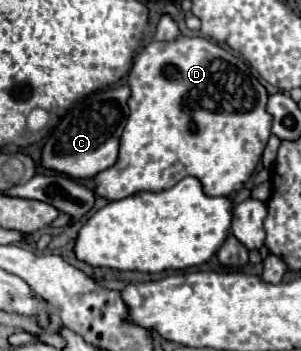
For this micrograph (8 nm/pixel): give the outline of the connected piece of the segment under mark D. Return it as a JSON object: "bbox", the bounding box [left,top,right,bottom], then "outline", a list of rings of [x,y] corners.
{"bbox":[94,35,272,201],"outline":[[[180,35],[180,39],[174,39],[174,41],[152,41],[150,45],[146,45],[142,49],[142,53],[134,59],[134,65],[132,65],[132,71],[128,75],[128,87],[132,91],[130,99],[128,99],[128,107],[130,107],[130,115],[128,115],[128,123],[122,131],[122,137],[120,137],[120,153],[118,153],[118,161],[104,169],[102,173],[98,173],[94,177],[94,191],[96,191],[96,197],[104,197],[108,201],[116,201],[116,199],[124,199],[128,195],[134,195],[138,191],[162,191],[162,189],[170,189],[174,187],[180,179],[192,175],[196,177],[202,187],[204,187],[204,193],[208,197],[228,197],[236,191],[240,191],[254,167],[258,165],[260,157],[262,157],[262,151],[264,151],[264,145],[270,137],[270,127],[272,127],[272,115],[268,115],[266,111],[266,99],[268,99],[268,91],[262,87],[262,83],[252,75],[250,67],[236,55],[232,55],[230,51],[222,49],[220,45],[204,39],[204,37],[186,37],[186,35]]]}

